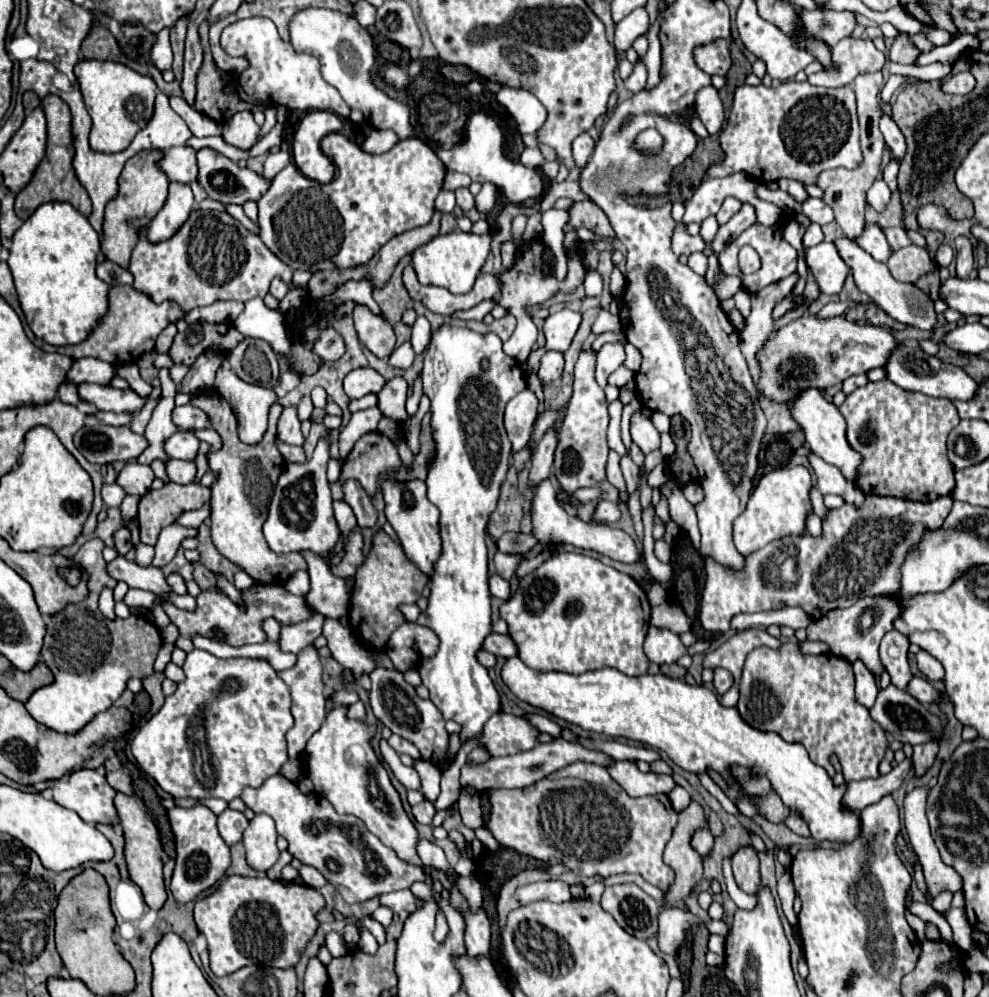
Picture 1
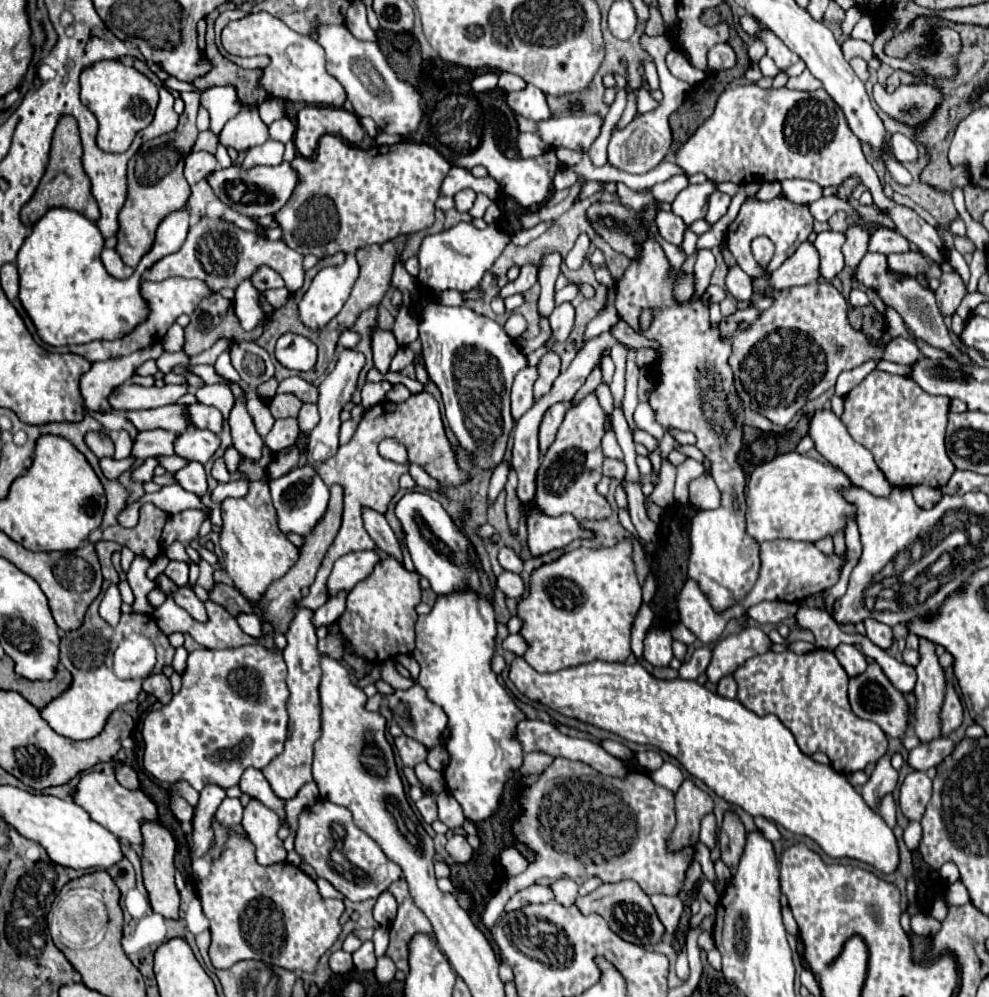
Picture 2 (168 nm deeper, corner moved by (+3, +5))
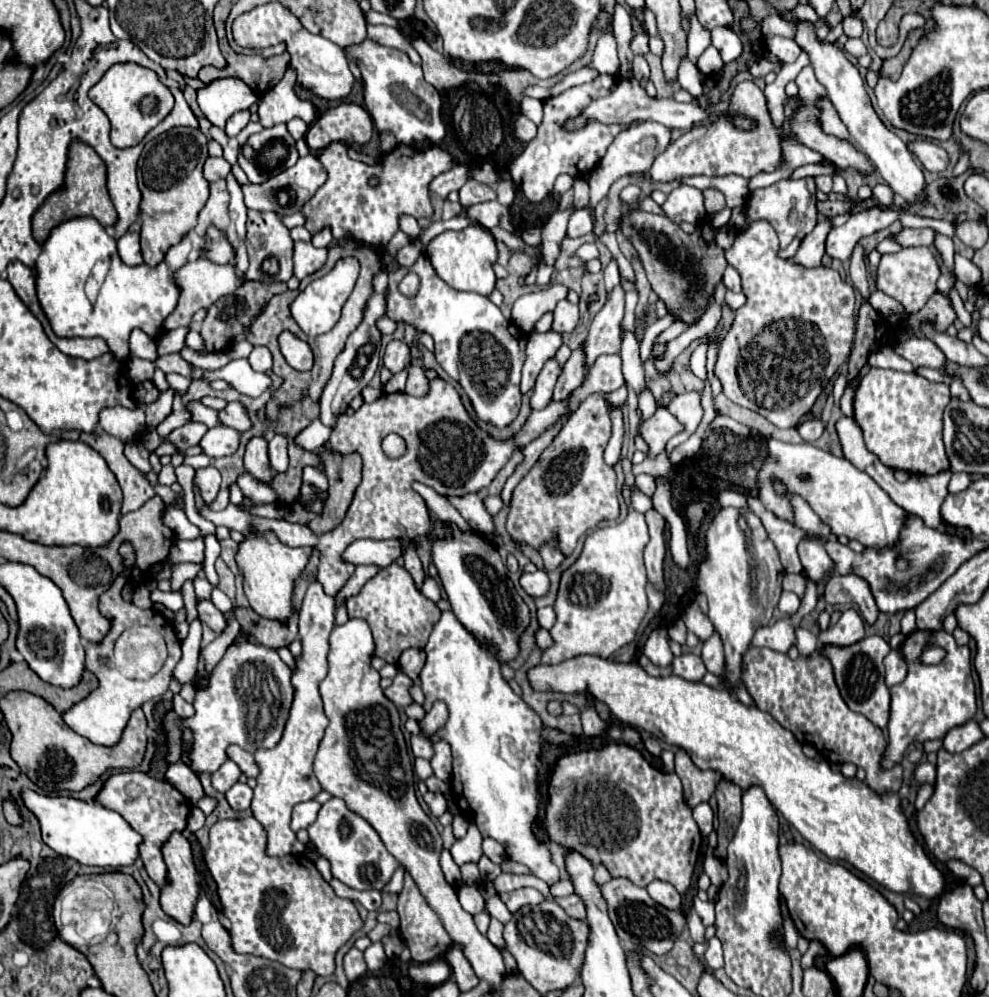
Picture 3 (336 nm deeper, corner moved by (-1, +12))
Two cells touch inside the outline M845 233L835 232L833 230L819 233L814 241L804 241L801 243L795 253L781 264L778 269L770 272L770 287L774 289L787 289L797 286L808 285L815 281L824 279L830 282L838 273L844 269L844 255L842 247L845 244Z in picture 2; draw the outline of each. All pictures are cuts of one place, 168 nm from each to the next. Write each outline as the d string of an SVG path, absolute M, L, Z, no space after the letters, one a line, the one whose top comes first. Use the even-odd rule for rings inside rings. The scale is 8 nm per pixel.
M833 230L819 233L814 241L815 249L820 256L821 279L830 282L844 269L842 247L845 244L845 233Z
M811 241L801 243L795 253L770 272L770 287L787 289L821 280L820 256Z

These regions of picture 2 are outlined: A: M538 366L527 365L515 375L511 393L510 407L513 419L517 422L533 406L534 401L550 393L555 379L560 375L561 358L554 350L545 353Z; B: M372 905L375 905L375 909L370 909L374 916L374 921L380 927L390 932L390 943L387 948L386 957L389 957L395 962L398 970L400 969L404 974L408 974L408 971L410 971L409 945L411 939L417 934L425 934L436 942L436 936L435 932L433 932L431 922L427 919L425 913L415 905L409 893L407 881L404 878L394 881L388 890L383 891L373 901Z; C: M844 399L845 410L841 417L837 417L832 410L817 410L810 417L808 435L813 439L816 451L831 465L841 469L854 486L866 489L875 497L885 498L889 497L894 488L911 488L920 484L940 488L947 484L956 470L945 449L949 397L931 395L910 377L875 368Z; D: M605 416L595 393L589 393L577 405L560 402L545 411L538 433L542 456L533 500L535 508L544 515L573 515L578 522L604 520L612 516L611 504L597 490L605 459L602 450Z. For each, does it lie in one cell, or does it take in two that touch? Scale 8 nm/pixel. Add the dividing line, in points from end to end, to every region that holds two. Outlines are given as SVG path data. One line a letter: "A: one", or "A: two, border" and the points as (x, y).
A: two, border (538, 366), (532, 389), (535, 399)
B: two, border (388, 890), (397, 904), (397, 911), (389, 926), (389, 930)
C: two, border (840, 417), (846, 431), (872, 455), (882, 474), (894, 487)
D: two, border (569, 405), (566, 408), (552, 443), (544, 454)

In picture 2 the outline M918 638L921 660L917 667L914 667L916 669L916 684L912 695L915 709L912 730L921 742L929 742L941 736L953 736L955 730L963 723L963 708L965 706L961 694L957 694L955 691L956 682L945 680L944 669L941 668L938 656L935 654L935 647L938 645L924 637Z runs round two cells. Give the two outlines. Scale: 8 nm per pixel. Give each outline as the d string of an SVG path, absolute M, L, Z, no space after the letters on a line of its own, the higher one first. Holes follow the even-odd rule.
M924 637L918 638L921 660L914 667L916 684L912 695L915 709L912 730L921 742L929 742L941 737L939 712L945 700L946 680L935 654L938 645Z
M952 680L946 681L945 700L939 712L941 736L953 736L955 730L963 723L965 706L961 694L955 691L955 684Z

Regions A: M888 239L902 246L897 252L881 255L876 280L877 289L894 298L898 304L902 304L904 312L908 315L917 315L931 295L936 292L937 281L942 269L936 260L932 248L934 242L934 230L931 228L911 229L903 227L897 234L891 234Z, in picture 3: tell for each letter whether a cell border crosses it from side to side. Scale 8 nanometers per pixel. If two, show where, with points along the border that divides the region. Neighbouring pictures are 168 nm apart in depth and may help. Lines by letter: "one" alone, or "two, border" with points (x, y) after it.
A: two, border (902, 247), (925, 245), (931, 248)

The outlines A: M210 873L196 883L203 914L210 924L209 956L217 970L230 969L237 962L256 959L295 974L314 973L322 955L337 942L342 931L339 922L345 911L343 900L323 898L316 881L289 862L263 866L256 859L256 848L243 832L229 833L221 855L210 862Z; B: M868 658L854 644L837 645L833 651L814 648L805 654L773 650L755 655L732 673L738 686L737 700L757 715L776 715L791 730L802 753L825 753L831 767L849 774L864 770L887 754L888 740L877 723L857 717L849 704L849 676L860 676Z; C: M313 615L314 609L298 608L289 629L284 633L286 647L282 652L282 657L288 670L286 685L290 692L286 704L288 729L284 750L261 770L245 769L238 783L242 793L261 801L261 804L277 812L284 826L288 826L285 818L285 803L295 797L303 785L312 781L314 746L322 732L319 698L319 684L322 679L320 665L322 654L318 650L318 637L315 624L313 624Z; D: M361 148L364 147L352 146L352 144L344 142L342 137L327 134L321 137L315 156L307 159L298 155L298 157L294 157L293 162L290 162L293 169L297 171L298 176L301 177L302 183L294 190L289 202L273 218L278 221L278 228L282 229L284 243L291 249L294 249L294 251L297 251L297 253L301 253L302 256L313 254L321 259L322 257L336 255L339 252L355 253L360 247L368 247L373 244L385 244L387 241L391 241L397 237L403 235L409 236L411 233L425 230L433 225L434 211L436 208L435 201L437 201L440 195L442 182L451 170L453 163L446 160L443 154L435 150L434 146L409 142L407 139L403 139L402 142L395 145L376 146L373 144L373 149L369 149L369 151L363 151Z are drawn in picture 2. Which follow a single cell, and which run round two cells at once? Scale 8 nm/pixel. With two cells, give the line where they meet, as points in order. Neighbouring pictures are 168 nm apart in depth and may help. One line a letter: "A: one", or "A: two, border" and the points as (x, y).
A: one
B: two, border (831, 652), (840, 666), (849, 675)
C: two, border (260, 770), (270, 788), (286, 801)
D: one

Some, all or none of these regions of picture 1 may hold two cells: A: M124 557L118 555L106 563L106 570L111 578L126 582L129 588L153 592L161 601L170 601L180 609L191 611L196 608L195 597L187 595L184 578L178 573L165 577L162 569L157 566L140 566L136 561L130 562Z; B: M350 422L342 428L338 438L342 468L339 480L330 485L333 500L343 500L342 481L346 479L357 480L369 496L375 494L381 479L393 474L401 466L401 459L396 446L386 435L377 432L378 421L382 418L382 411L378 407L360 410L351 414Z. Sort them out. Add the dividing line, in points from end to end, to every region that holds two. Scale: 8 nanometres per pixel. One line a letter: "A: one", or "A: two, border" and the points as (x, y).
A: two, border (166, 577), (165, 581), (172, 591), (179, 595), (186, 595)
B: two, border (376, 431), (365, 433), (353, 445), (349, 454), (343, 460)

